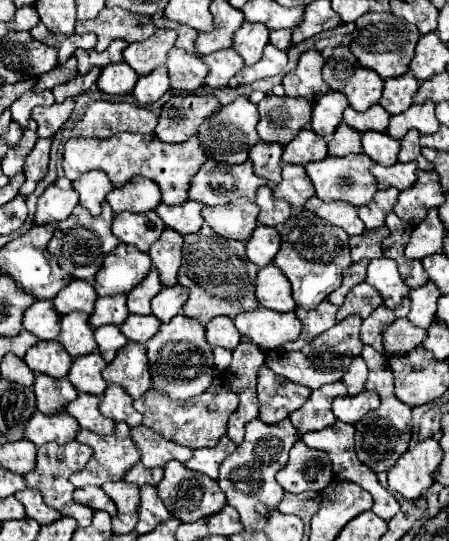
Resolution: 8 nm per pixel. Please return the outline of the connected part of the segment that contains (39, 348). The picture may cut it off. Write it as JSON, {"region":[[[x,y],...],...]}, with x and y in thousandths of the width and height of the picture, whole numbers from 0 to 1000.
{"region":[[[105,628],[105,632],[82,632],[51,662],[60,677],[73,688],[96,688],[118,699],[145,699],[163,662],[136,643],[127,628]]]}

